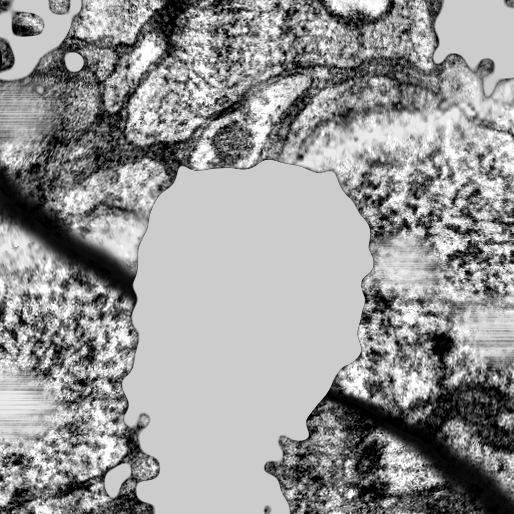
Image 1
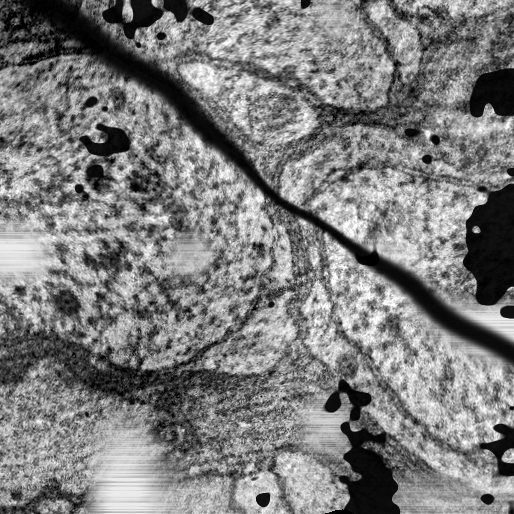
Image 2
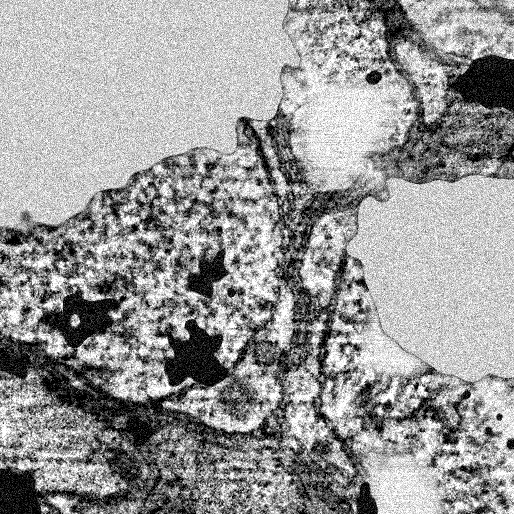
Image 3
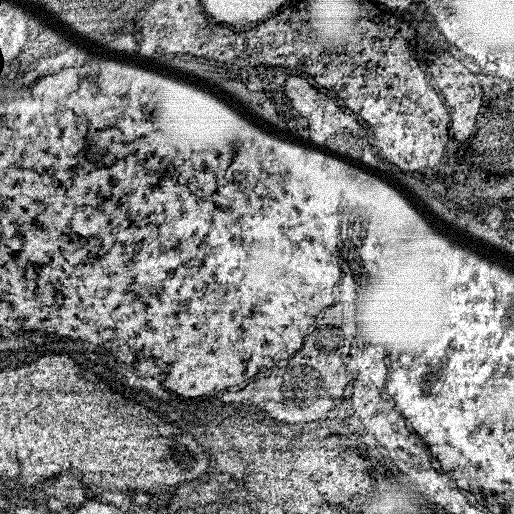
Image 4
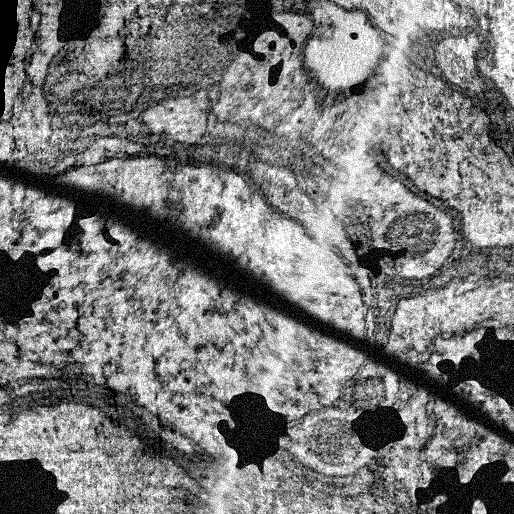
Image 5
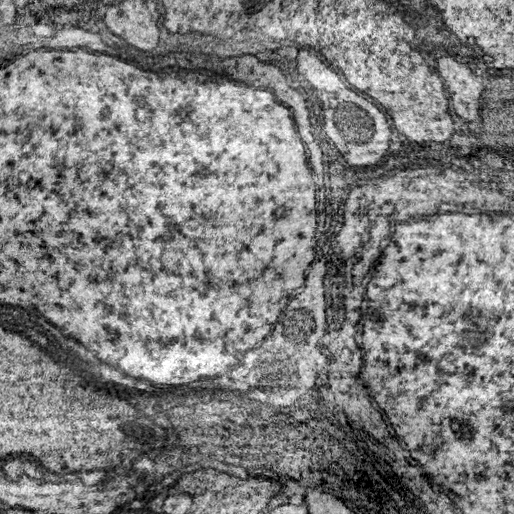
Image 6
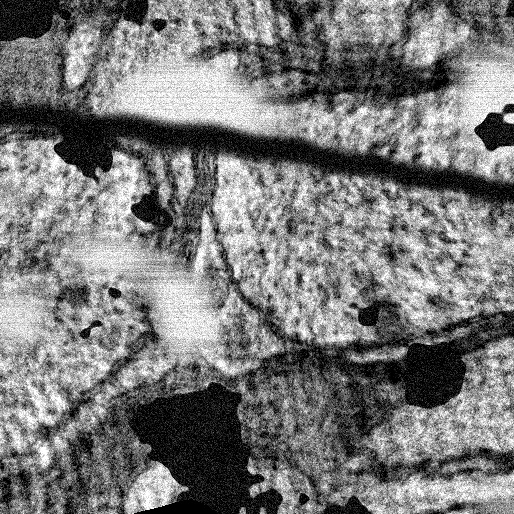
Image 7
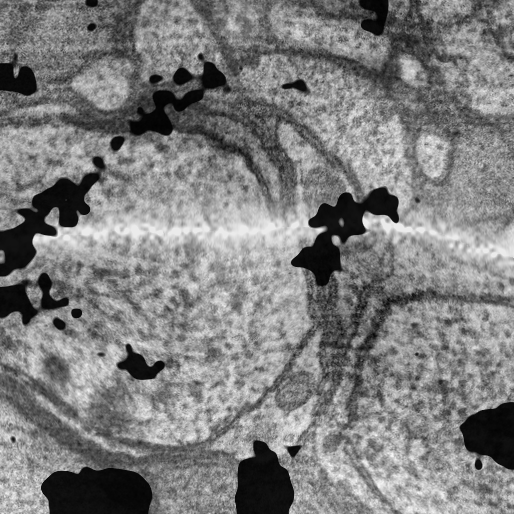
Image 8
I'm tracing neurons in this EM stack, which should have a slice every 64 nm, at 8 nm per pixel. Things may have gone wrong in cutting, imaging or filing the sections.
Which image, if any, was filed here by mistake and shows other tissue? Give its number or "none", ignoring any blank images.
none

